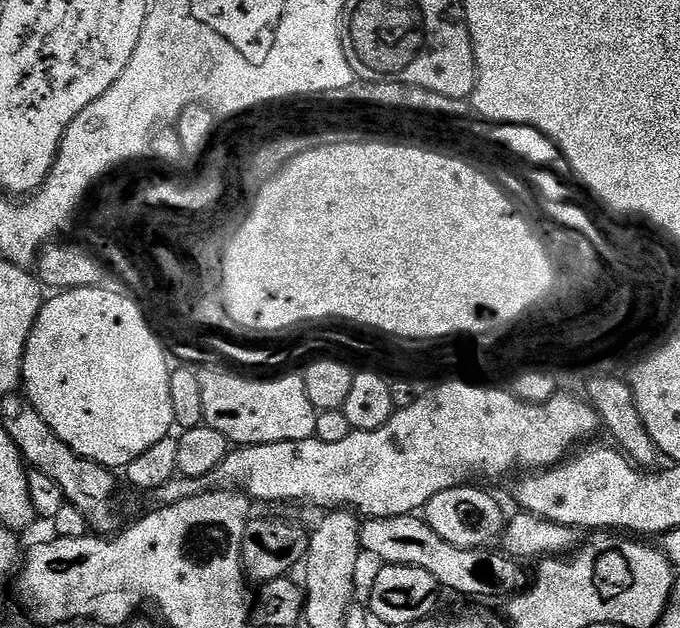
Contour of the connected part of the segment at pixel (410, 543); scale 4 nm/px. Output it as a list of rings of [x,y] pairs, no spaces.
[[[419,515],[387,516],[381,520],[368,518],[360,525],[361,546],[365,553],[377,556],[381,565],[401,564],[426,570],[434,574],[441,589],[457,592],[460,596],[504,596],[511,598],[523,592],[529,583],[529,573],[524,573],[523,563],[507,554],[499,556],[496,550],[459,548],[442,539],[428,521]]]

